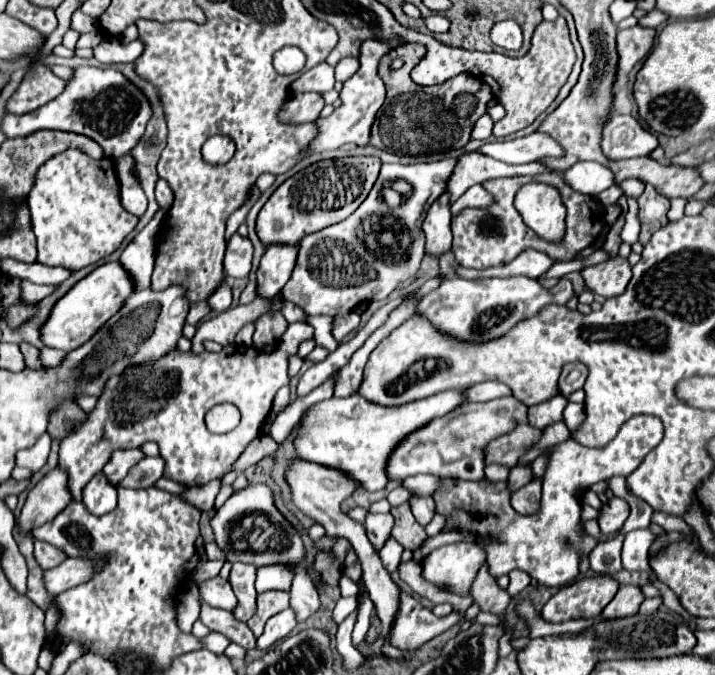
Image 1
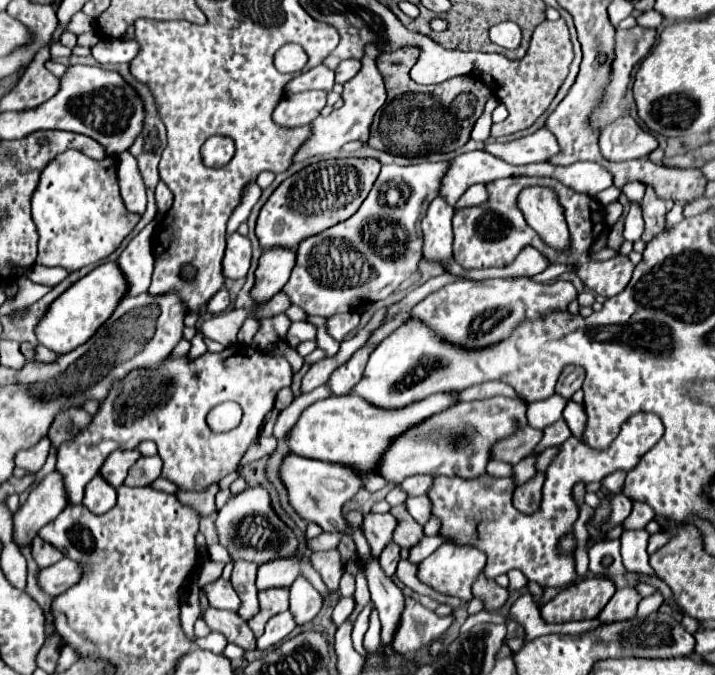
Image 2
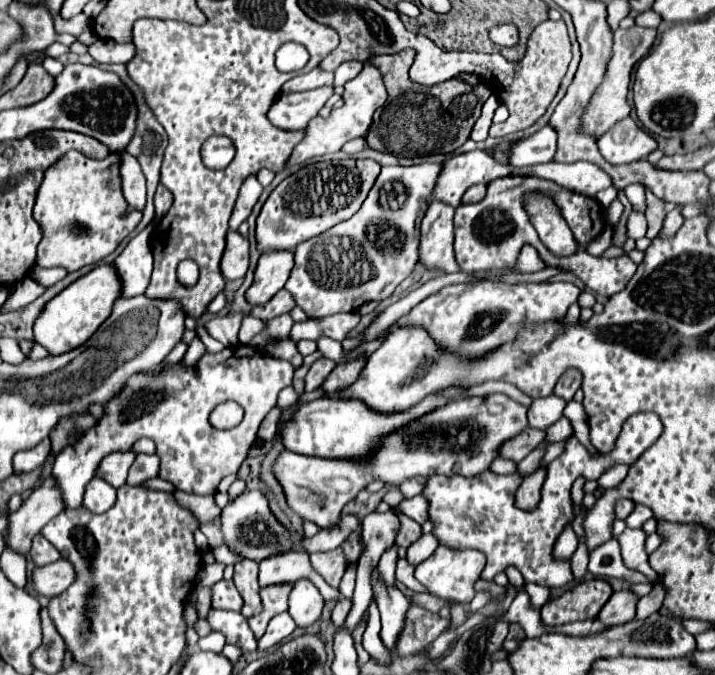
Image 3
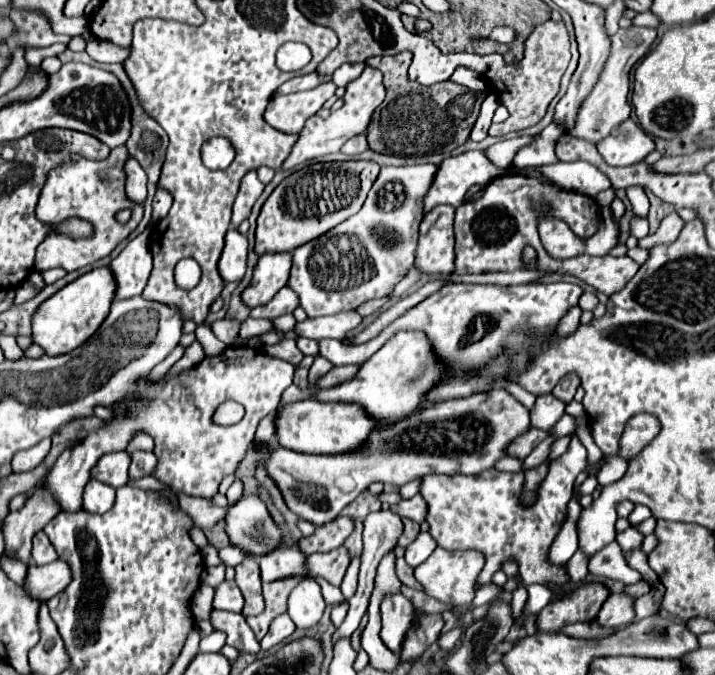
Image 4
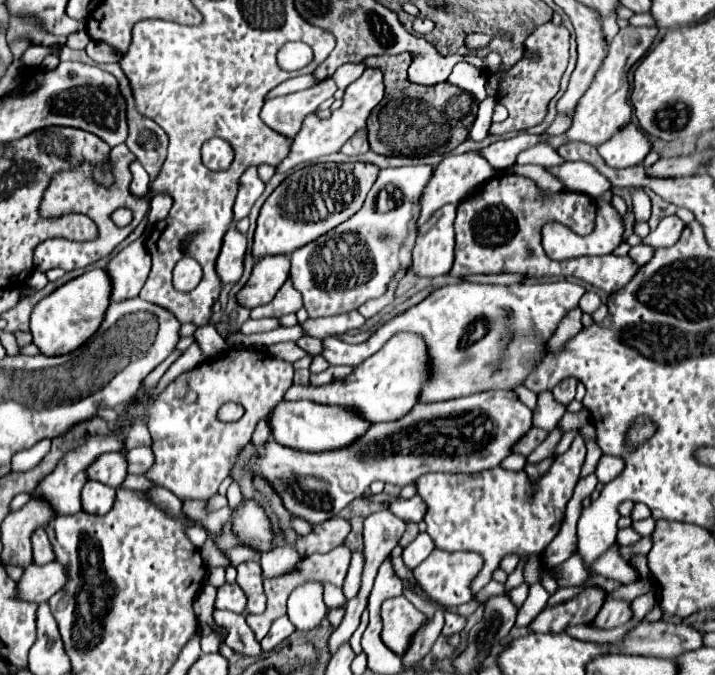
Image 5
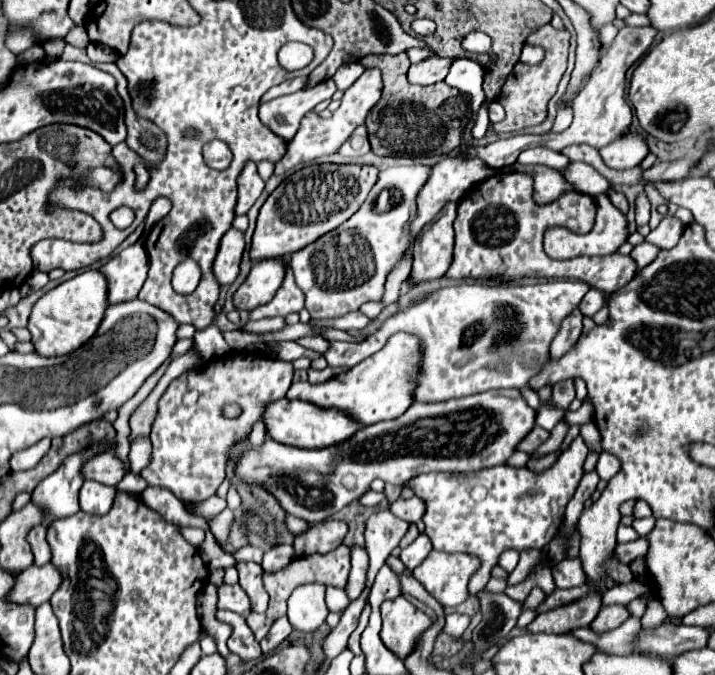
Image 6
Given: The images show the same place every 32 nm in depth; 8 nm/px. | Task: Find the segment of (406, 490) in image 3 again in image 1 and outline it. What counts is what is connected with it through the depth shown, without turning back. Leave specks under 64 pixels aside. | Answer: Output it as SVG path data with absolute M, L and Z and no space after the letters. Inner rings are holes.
M412 476L412 478L406 478L402 486L408 488L412 496L430 496L438 488L438 480L440 478L436 476Z

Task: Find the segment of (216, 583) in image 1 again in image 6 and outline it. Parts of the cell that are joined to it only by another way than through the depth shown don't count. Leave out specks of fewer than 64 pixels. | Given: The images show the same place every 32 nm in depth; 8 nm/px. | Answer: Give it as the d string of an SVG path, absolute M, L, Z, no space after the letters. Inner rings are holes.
M222 584L218 588L218 608L224 608L224 610L232 610L236 614L248 614L252 612L252 606L250 606L250 598L246 596L246 592L236 584L236 586L228 586L228 584Z

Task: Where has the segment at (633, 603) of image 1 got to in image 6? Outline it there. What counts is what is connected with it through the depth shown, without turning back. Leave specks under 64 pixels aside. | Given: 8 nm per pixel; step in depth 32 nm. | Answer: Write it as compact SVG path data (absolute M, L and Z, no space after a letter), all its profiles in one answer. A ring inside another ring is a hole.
M604 606L600 610L600 614L594 618L594 622L590 624L590 628L596 632L596 634L602 634L602 632L608 632L608 630L614 630L618 628L626 618L630 616L630 612L624 608L624 606Z

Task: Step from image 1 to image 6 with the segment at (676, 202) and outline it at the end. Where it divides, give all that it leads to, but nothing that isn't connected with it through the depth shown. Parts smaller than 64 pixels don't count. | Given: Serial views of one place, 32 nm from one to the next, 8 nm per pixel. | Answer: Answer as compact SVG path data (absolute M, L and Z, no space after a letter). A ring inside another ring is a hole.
M670 216L670 218L662 218L662 222L658 224L658 228L654 228L646 240L656 244L658 248L674 248L682 236L682 230L684 230L684 224L678 220L678 218Z

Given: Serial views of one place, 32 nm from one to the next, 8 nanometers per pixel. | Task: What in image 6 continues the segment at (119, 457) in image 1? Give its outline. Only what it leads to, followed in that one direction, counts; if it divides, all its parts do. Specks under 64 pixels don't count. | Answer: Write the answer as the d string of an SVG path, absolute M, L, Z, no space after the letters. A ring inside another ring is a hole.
M108 450L108 452L102 452L100 456L86 460L80 472L82 472L82 478L96 480L106 486L116 486L116 482L120 482L120 478L124 476L124 466L114 456L114 452Z

